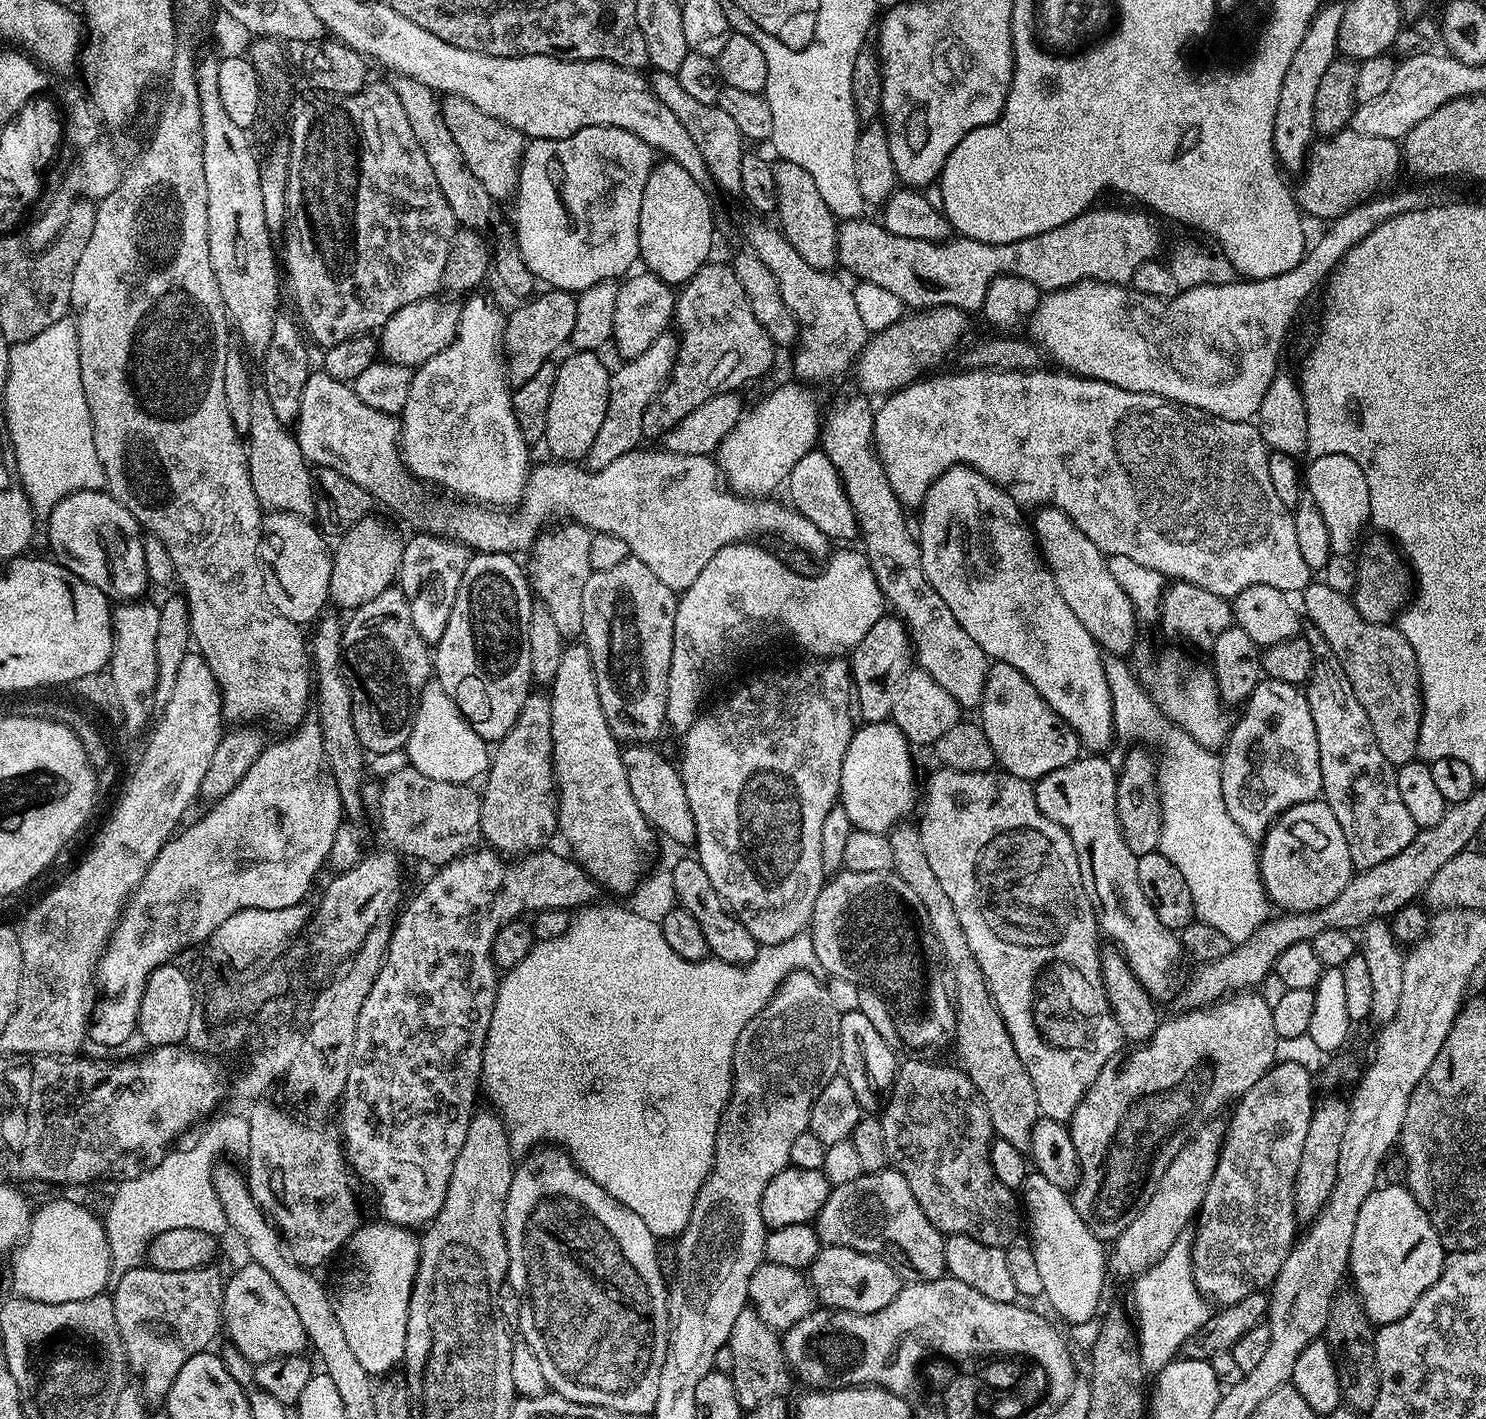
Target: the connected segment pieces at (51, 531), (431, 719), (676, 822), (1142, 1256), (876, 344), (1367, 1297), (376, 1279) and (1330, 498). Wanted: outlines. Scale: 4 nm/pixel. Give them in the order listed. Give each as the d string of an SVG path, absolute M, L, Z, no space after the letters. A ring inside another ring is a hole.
M107 490L95 492L75 492L62 502L54 506L52 512L47 513L48 520L48 544L52 547L51 555L57 564L62 565L66 570L78 574L90 586L98 586L109 598L116 602L131 602L141 599L144 591L150 588L150 581L147 574L146 558L144 557L143 546L145 537L142 535L140 523L113 498L112 493Z
M430 682L422 690L412 733L406 745L407 752L407 763L411 767L426 774L426 778L438 778L438 782L472 784L487 773L490 763L489 741L483 740L468 725L450 694L442 690L439 682Z
M628 744L620 753L622 766L626 766L626 782L630 782L630 794L634 794L634 802L638 802L638 808L661 837L669 836L676 844L695 845L694 814L690 814L690 798L686 798L679 767L652 747L656 746Z
M1220 1118L1201 1124L1184 1143L1182 1150L1174 1154L1174 1162L1170 1162L1170 1166L1166 1166L1166 1174L1158 1178L1158 1186L1154 1186L1154 1194L1150 1194L1146 1206L1142 1206L1134 1222L1116 1236L1116 1249L1107 1253L1106 1268L1111 1275L1113 1272L1118 1279L1128 1281L1140 1276L1162 1258L1177 1237L1185 1233L1184 1227L1187 1224L1189 1227L1200 1211L1200 1203L1216 1169L1216 1159L1220 1156L1220 1147L1224 1145L1225 1127L1225 1121Z
M925 308L913 311L896 324L875 333L864 345L854 365L859 391L864 394L891 394L898 388L905 388L923 373L920 372L923 368L938 363L943 356L961 347L960 339L968 332L968 320L969 313L960 308Z
M1384 1186L1377 1187L1375 1192L1366 1198L1366 1202L1362 1202L1362 1206L1358 1210L1358 1222L1354 1222L1354 1238L1350 1242L1350 1258L1348 1259L1348 1269L1350 1278L1352 1280L1355 1291L1358 1293L1360 1300L1364 1303L1366 1314L1372 1320L1373 1325L1379 1326L1382 1324L1389 1324L1398 1318L1402 1318L1414 1306L1414 1302L1418 1302L1418 1298L1422 1298L1422 1294L1426 1290L1430 1290L1430 1286L1434 1286L1434 1282L1438 1282L1438 1278L1444 1269L1444 1262L1446 1253L1442 1242L1438 1238L1438 1234L1434 1230L1434 1226L1430 1226L1430 1218L1422 1210L1422 1206L1418 1206L1418 1202L1412 1197L1412 1193L1408 1191L1407 1187L1399 1186L1400 1188L1384 1188Z
M387 1222L375 1223L361 1223L352 1234L352 1269L334 1307L354 1358L358 1358L369 1376L380 1378L402 1360L398 1350L403 1349L406 1338L406 1318L420 1261L420 1242L415 1231Z
M1346 454L1320 455L1313 457L1309 463L1310 466L1304 470L1304 484L1326 521L1333 555L1353 555L1361 539L1360 530L1369 523L1370 492L1366 476L1358 462Z

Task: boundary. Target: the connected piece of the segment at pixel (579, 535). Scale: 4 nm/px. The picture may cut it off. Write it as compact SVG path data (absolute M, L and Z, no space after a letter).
M560 522L541 531L527 553L526 575L535 599L550 610L558 631L566 638L576 638L584 631L582 626L582 589L593 572L590 566L592 529L575 522Z

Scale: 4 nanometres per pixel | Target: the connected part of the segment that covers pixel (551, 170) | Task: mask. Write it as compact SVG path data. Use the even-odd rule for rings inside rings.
M590 126L570 134L570 138L561 140L532 140L525 147L524 159L520 162L520 187L514 197L516 204L516 220L514 219L514 235L526 266L532 271L537 281L545 280L549 289L561 288L573 294L585 292L590 286L607 280L615 281L616 276L623 277L632 263L637 263L640 255L638 246L638 222L642 210L642 190L646 190L646 182L654 167L654 150L642 138L630 134L630 130L622 130L614 126Z

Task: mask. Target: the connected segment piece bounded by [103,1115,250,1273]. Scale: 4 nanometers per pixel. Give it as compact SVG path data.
M243 1115L219 1116L211 1121L213 1124L189 1148L177 1147L169 1151L162 1162L154 1166L154 1170L115 1185L116 1193L111 1193L108 1214L103 1217L103 1222L112 1266L117 1273L139 1269L148 1245L163 1231L194 1227L195 1230L220 1234L220 1231L228 1228L228 1219L216 1193L212 1173L224 1151L247 1149L250 1130Z

